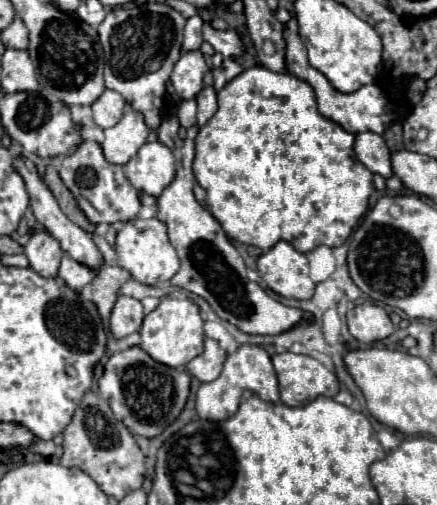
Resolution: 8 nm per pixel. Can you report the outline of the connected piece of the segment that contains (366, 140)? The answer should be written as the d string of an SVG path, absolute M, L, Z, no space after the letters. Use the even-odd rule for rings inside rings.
M362 132L356 134L354 142L354 154L356 158L370 170L376 172L384 178L392 176L392 166L390 166L390 150L384 142L382 136L374 132Z

